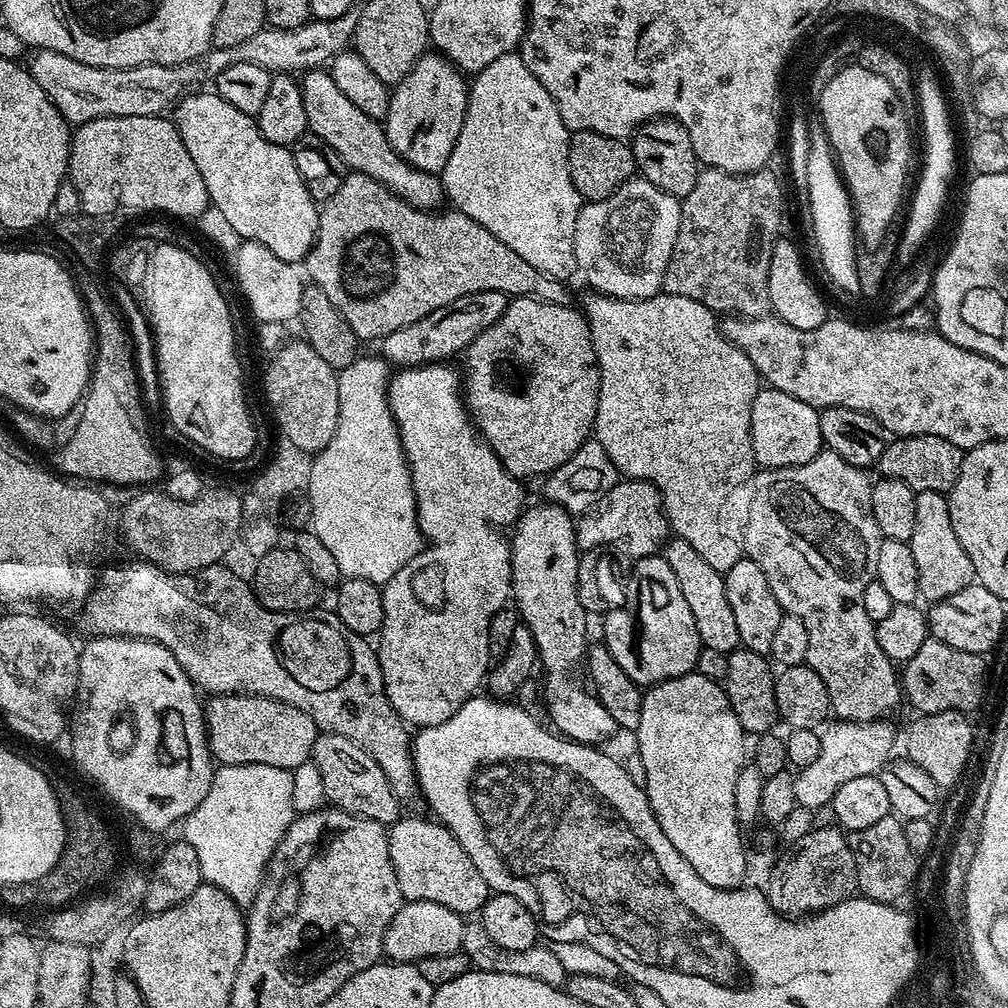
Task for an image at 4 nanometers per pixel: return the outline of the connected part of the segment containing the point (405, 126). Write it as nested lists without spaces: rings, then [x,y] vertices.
[[[425,54],[409,68],[403,80],[391,89],[388,97],[388,115],[382,121],[384,133],[388,135],[390,146],[407,164],[413,164],[423,172],[443,173],[450,158],[450,150],[454,150],[454,142],[458,142],[458,134],[462,130],[462,122],[468,109],[469,85],[466,80],[464,84],[463,79],[465,80],[465,77],[460,69],[443,56]]]

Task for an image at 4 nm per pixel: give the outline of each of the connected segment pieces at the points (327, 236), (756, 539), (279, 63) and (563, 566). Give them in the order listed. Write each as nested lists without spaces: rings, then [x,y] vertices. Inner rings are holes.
[[[349,171],[338,191],[323,201],[316,221],[316,242],[306,257],[307,279],[334,302],[357,340],[379,342],[386,334],[402,330],[402,326],[410,326],[410,322],[418,322],[418,318],[426,318],[426,314],[454,302],[454,298],[486,290],[506,292],[512,298],[535,296],[551,304],[573,303],[564,285],[567,283],[561,277],[539,272],[530,266],[526,258],[514,254],[506,242],[490,234],[486,226],[474,222],[474,218],[455,210],[447,211],[410,206],[382,186],[382,182],[353,171]]]
[[[822,450],[805,464],[753,472],[732,487],[720,511],[720,527],[738,542],[747,559],[758,562],[781,608],[789,616],[802,618],[810,638],[804,663],[822,678],[828,691],[831,715],[862,723],[887,717],[887,712],[902,700],[897,665],[882,654],[875,623],[870,614],[866,614],[866,606],[862,606],[866,586],[876,579],[878,546],[882,539],[870,506],[873,481],[868,480],[868,475],[865,469],[850,466],[846,458]]]
[[[355,11],[342,14],[342,18],[333,20],[309,19],[307,24],[299,24],[296,28],[273,28],[265,26],[254,34],[254,38],[246,38],[246,42],[229,48],[212,48],[199,56],[196,60],[182,62],[181,64],[143,64],[137,68],[99,68],[78,62],[61,52],[49,48],[33,51],[27,57],[28,72],[46,90],[50,102],[63,114],[69,125],[79,126],[97,120],[103,116],[159,116],[168,111],[187,93],[197,86],[204,86],[207,82],[215,81],[216,76],[226,70],[226,66],[234,66],[234,62],[254,62],[273,74],[303,74],[309,70],[320,70],[332,59],[349,47],[350,41],[356,35]]]
[[[543,502],[544,504],[536,504],[533,506],[525,507],[524,511],[520,514],[520,519],[516,521],[514,525],[514,531],[511,533],[510,543],[512,546],[512,590],[510,593],[511,599],[516,600],[514,605],[515,611],[518,613],[519,619],[522,621],[523,627],[530,630],[530,634],[534,638],[536,643],[536,655],[538,657],[539,667],[544,667],[544,696],[548,699],[548,716],[552,719],[551,727],[555,729],[561,737],[569,740],[574,740],[578,744],[590,744],[593,746],[603,745],[603,740],[608,740],[612,735],[618,732],[614,718],[610,718],[610,713],[606,710],[606,706],[602,706],[600,701],[596,699],[595,695],[587,687],[584,688],[580,685],[580,680],[576,676],[571,676],[570,673],[575,670],[576,667],[581,667],[582,661],[585,659],[588,646],[590,643],[590,637],[588,637],[588,620],[589,617],[586,615],[582,602],[578,602],[578,566],[580,565],[580,556],[578,555],[578,549],[576,547],[576,526],[573,517],[570,515],[565,508],[560,507],[558,504],[551,502]]]

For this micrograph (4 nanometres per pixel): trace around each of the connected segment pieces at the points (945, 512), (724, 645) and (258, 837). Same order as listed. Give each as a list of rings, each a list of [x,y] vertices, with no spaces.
[[[917,492],[914,534],[907,542],[910,554],[914,554],[914,563],[918,565],[918,590],[925,601],[945,600],[950,594],[958,594],[958,590],[973,584],[976,571],[970,562],[970,554],[962,550],[962,542],[958,542],[958,534],[954,534],[945,493]]]
[[[679,538],[667,541],[662,552],[666,562],[670,562],[670,570],[674,570],[674,578],[678,578],[678,590],[690,605],[690,614],[694,614],[694,626],[698,630],[698,638],[703,647],[719,652],[734,652],[741,647],[738,638],[738,625],[734,623],[734,613],[730,610],[730,601],[726,598],[724,577],[714,566],[709,566],[698,555],[698,550],[690,546],[690,542]]]
[[[220,764],[213,771],[210,790],[206,798],[202,798],[199,806],[183,821],[182,838],[187,844],[194,846],[198,854],[201,877],[215,888],[221,888],[235,904],[251,905],[252,900],[258,894],[270,858],[279,846],[280,839],[292,825],[293,794],[294,782],[289,769],[261,764]]]

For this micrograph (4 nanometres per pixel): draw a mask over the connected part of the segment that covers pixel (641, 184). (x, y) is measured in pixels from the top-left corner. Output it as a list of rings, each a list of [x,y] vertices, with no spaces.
[[[633,178],[625,184],[614,189],[612,193],[601,200],[594,200],[585,203],[581,207],[578,214],[578,222],[574,226],[574,254],[576,255],[577,269],[586,279],[592,283],[591,287],[597,292],[602,292],[606,296],[617,296],[620,300],[645,300],[647,296],[657,295],[664,287],[664,275],[666,274],[666,266],[670,262],[670,254],[674,250],[674,242],[678,238],[678,222],[680,221],[680,200],[677,197],[666,194],[662,190],[658,190],[658,186],[654,186],[648,180],[643,178]]]

